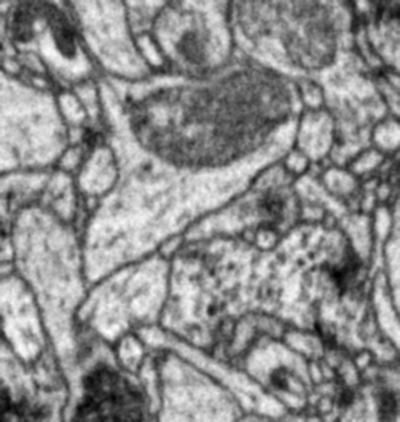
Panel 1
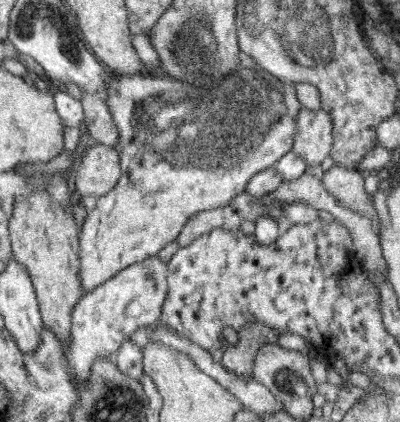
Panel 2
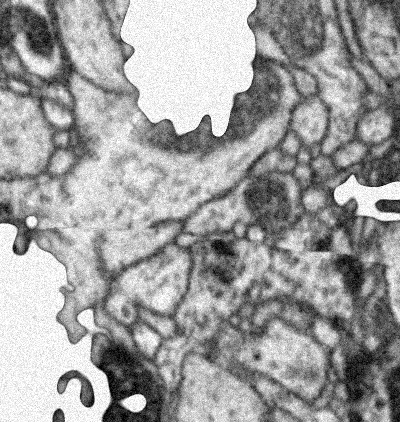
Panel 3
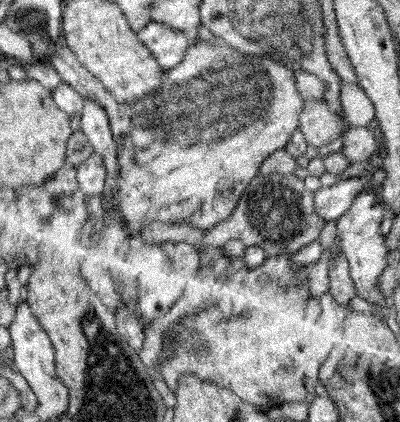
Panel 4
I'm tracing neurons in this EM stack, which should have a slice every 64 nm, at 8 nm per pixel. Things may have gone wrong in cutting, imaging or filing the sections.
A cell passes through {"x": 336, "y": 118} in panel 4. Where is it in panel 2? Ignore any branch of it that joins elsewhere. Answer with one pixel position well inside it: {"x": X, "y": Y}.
{"x": 314, "y": 141}

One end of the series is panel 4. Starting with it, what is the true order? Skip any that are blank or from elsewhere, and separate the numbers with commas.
4, 3, 1, 2

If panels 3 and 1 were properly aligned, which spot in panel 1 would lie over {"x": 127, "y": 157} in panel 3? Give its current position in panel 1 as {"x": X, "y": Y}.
{"x": 139, "y": 169}

